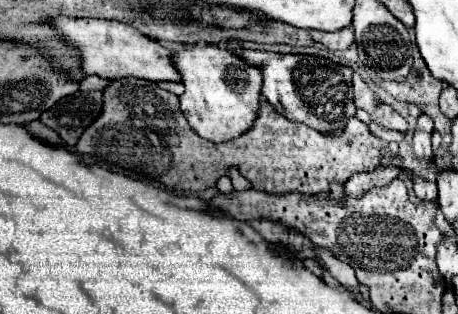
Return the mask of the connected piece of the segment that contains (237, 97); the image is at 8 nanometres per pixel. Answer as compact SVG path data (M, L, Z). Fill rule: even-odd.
M193 44L173 50L175 68L181 74L185 94L179 96L189 126L209 142L225 142L247 132L257 116L261 98L261 72L243 58L215 44Z

